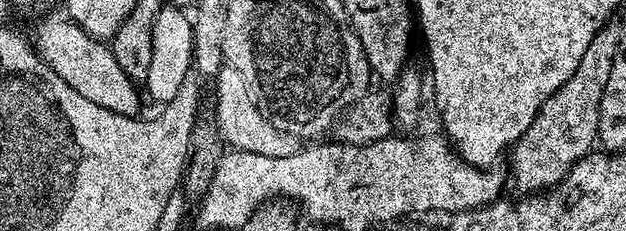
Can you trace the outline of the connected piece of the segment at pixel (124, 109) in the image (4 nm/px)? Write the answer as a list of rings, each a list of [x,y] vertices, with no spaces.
[[[64,21],[40,24],[37,49],[43,61],[50,64],[65,84],[85,96],[85,100],[93,100],[93,104],[101,104],[101,108],[109,108],[118,114],[138,115],[140,87],[123,71],[121,64],[117,64],[110,45],[92,37],[75,22]]]

